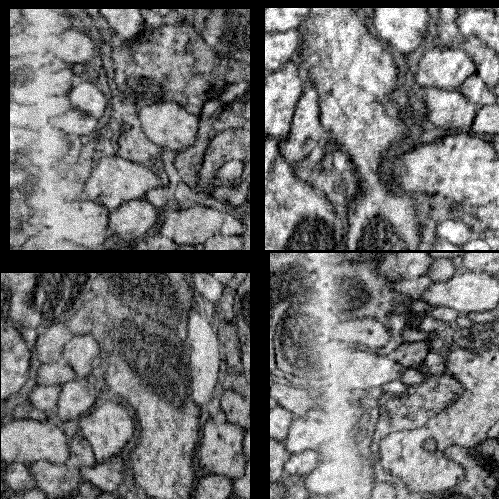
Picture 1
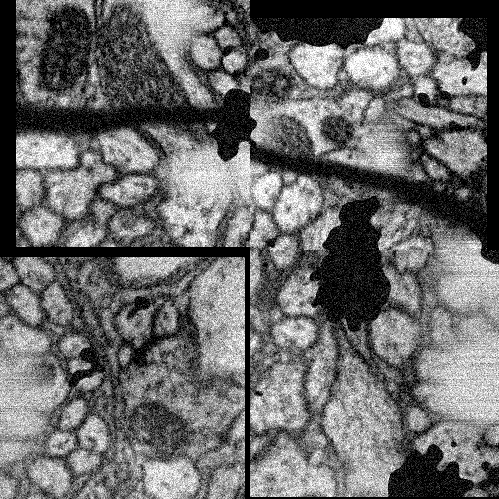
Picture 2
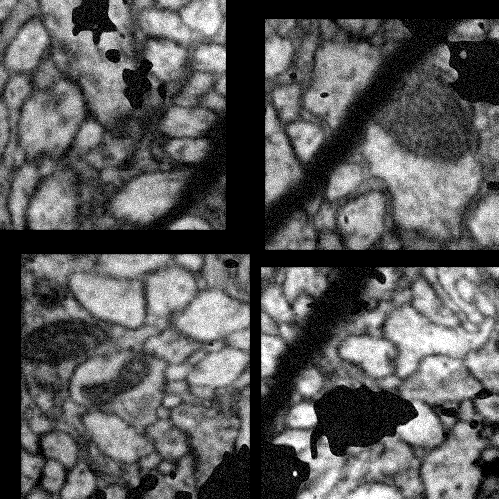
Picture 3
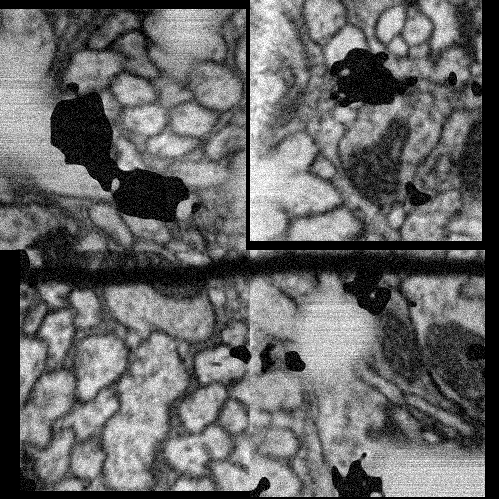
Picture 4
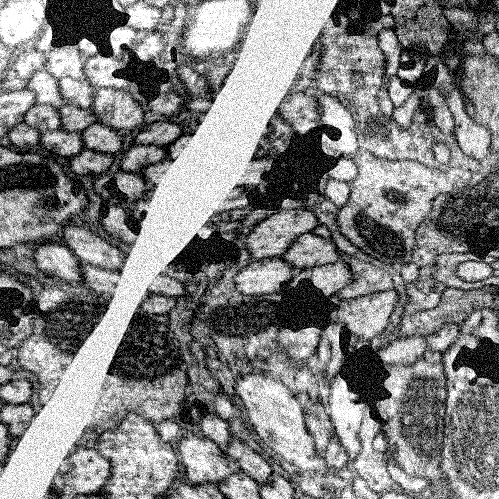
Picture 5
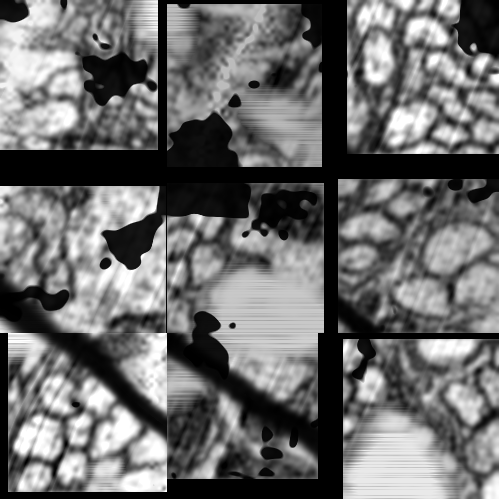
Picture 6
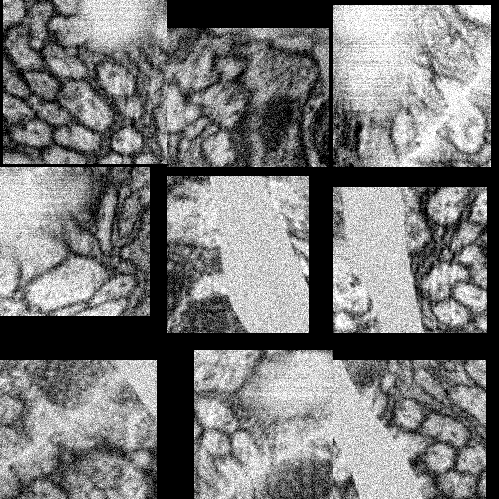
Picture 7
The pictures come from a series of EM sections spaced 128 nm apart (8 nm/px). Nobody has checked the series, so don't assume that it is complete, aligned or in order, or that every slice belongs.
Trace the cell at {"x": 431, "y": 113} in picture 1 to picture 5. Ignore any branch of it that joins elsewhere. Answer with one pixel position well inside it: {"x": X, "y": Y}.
{"x": 27, "y": 139}

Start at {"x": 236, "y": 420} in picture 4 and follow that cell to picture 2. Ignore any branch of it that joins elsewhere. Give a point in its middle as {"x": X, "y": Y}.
{"x": 262, "y": 230}

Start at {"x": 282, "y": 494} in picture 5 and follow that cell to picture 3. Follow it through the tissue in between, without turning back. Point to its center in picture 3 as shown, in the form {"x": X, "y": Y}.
{"x": 80, "y": 483}

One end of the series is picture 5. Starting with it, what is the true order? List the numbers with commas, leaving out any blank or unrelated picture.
5, 4, 7, 3, 6, 1, 2

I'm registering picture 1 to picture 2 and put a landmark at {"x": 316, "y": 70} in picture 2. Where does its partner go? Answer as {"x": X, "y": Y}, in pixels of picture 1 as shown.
{"x": 93, "y": 230}

